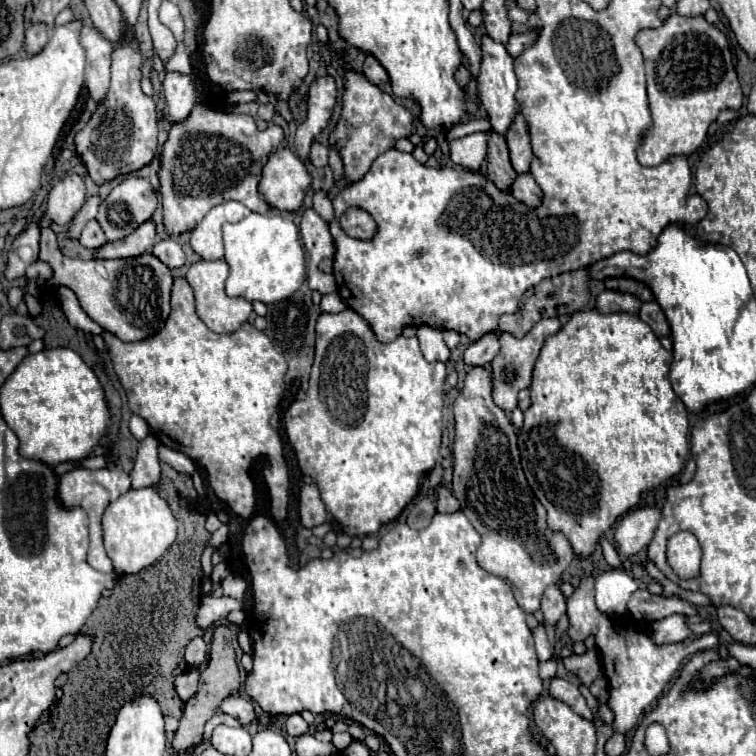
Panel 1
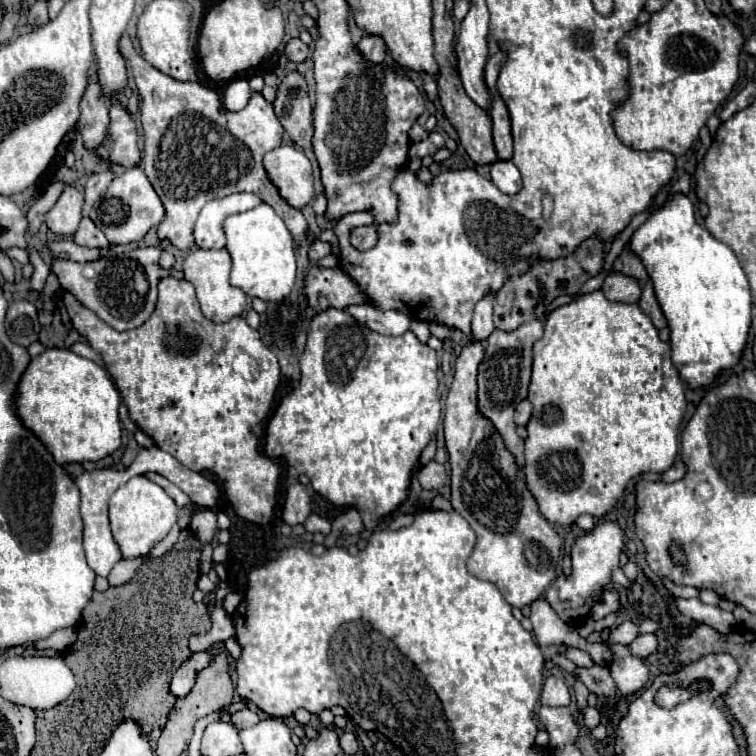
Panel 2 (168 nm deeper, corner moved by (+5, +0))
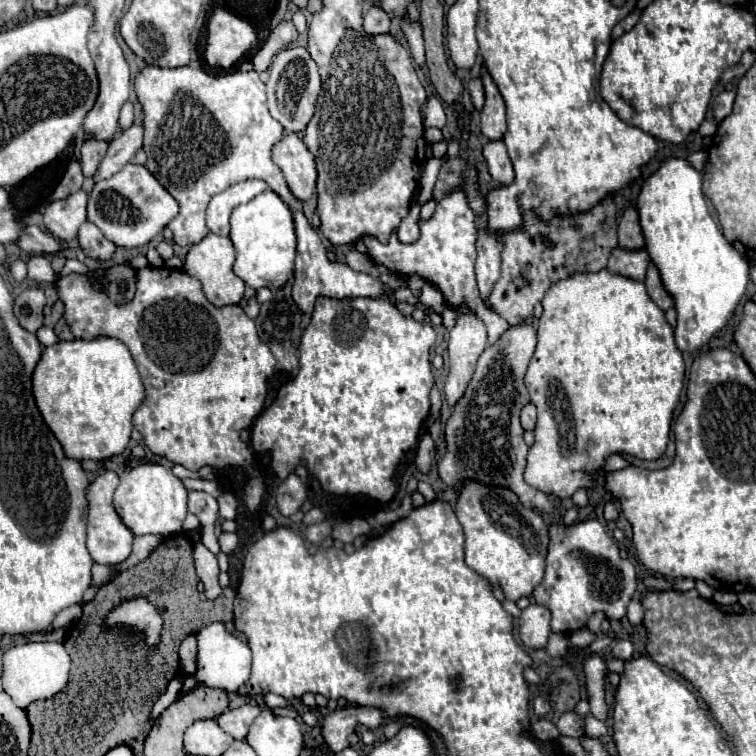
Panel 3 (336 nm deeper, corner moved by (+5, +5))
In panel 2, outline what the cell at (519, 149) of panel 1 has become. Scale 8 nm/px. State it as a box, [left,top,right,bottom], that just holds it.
[491,93,513,161]

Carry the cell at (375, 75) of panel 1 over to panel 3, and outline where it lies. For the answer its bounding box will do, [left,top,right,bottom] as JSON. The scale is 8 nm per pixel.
[363,4,391,34]

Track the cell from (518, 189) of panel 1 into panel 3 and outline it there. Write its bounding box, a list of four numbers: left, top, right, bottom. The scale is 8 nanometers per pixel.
[483,140,515,184]

